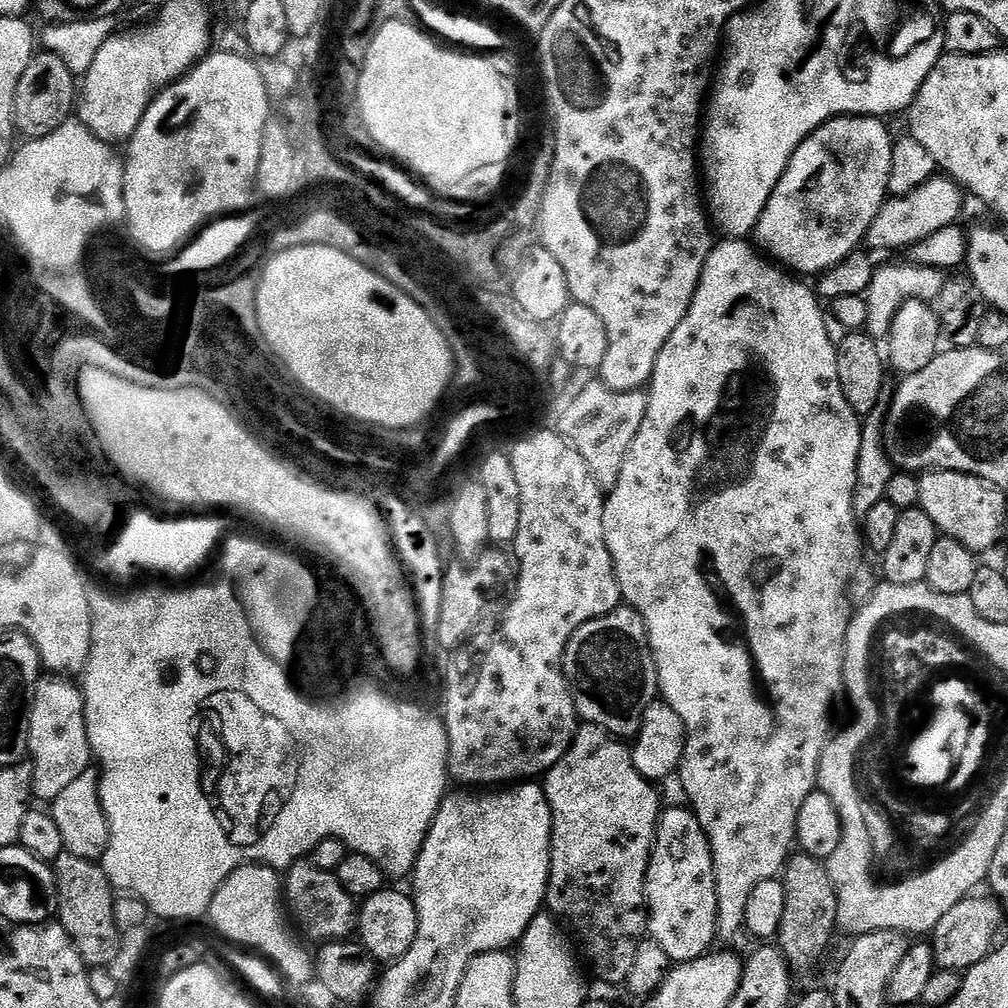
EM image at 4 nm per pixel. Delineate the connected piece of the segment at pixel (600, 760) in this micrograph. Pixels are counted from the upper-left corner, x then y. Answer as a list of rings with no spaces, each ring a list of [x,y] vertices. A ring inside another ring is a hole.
[[[584,722],[577,727],[576,737],[572,740],[571,746],[566,750],[559,762],[547,772],[543,777],[542,787],[548,805],[552,811],[552,857],[550,858],[550,874],[548,875],[548,895],[546,897],[546,908],[557,921],[566,923],[572,927],[571,935],[580,939],[580,944],[584,947],[583,959],[592,963],[592,968],[596,971],[596,976],[600,980],[605,980],[608,984],[623,985],[628,979],[630,970],[634,966],[634,958],[638,955],[638,946],[646,939],[648,932],[648,905],[644,894],[646,886],[646,874],[648,873],[648,863],[652,857],[652,844],[656,841],[656,824],[660,821],[662,803],[660,796],[656,793],[657,785],[651,780],[647,780],[634,766],[632,748],[623,739],[617,738],[613,733],[605,728],[591,722]]]

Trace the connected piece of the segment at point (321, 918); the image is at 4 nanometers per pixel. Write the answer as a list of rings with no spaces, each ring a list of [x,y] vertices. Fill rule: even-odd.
[[[311,859],[299,860],[287,869],[282,880],[282,892],[286,897],[290,916],[300,923],[300,928],[312,940],[319,942],[331,942],[333,940],[347,941],[348,936],[357,931],[358,928],[358,901],[338,882],[335,872],[318,870]],[[292,907],[292,912],[291,908]],[[293,916],[293,917],[292,917]]]

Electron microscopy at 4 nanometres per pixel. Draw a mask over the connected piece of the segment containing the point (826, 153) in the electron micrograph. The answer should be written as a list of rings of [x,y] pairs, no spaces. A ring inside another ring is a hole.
[[[835,116],[810,133],[798,150],[794,150],[778,186],[774,186],[774,194],[770,194],[766,202],[766,210],[756,223],[754,233],[755,243],[773,261],[796,274],[823,274],[865,243],[874,218],[878,218],[884,201],[890,196],[888,183],[894,136],[888,133],[884,124],[887,123],[875,116]]]

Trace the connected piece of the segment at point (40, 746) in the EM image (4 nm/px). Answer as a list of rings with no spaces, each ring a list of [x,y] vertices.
[[[48,674],[41,678],[36,684],[36,693],[30,714],[28,750],[32,766],[32,796],[35,799],[47,800],[47,802],[56,800],[70,782],[74,782],[80,774],[90,768],[94,760],[84,717],[84,694],[77,685],[75,688],[68,680],[71,679],[60,674]]]

